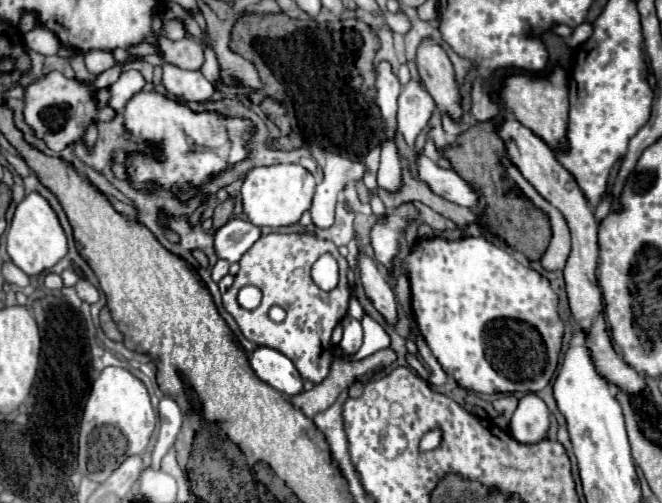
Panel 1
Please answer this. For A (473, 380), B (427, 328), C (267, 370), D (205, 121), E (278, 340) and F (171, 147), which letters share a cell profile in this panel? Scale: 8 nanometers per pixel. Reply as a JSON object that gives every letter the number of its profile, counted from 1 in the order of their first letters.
{"A":1,"B":1,"C":2,"D":3,"E":4,"F":3}

